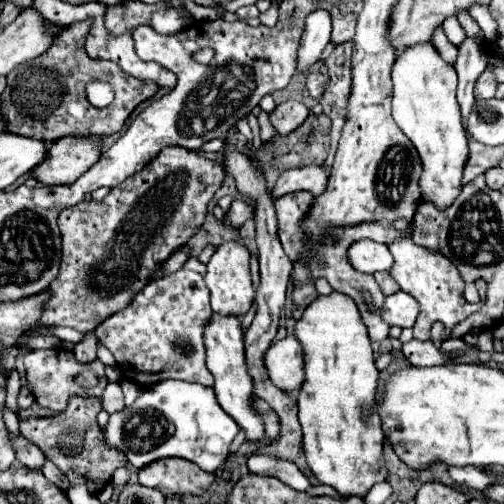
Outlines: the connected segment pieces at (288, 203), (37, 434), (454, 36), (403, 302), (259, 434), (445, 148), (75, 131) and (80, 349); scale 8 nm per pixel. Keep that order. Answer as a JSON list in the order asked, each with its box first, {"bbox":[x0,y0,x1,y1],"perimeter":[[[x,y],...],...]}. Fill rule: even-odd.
[{"bbox":[274,192,314,262],"perimeter":[[[294,192],[274,200],[274,208],[278,214],[278,238],[292,262],[298,258],[298,252],[302,252],[300,220],[310,208],[312,198],[314,196],[310,192]]]},{"bbox":[20,396,126,494],"perimeter":[[[72,396],[68,410],[52,418],[20,418],[20,434],[36,444],[46,458],[50,458],[70,480],[70,484],[84,484],[92,494],[98,494],[112,478],[114,470],[126,464],[126,456],[116,448],[106,448],[102,440],[102,430],[96,422],[98,412],[102,410],[100,398]]]},{"bbox":[442,16,466,47],"perimeter":[[[456,16],[446,18],[442,24],[442,27],[444,28],[447,38],[456,47],[459,47],[466,38],[465,31],[457,21]]]},{"bbox":[378,292,418,328],"perimeter":[[[396,292],[386,296],[386,302],[378,312],[382,320],[388,322],[390,326],[412,328],[418,316],[418,302],[410,298],[406,292]]]},{"bbox":[204,316,264,440],"perimeter":[[[210,316],[210,324],[206,324],[204,332],[204,344],[206,344],[206,366],[210,368],[214,376],[214,394],[218,398],[218,404],[238,422],[242,430],[246,430],[248,440],[260,440],[264,438],[264,424],[262,420],[250,412],[250,398],[252,398],[252,380],[246,372],[244,362],[244,336],[240,328],[238,316]]]},{"bbox":[392,42,468,208],"perimeter":[[[432,42],[414,44],[396,58],[392,82],[392,116],[400,130],[412,140],[424,164],[424,174],[420,180],[422,198],[434,202],[438,208],[446,208],[456,200],[454,196],[460,194],[462,168],[468,158],[466,132],[462,128],[460,108],[456,102],[456,70],[452,64],[442,60]]]},{"bbox":[2,22,158,142],"perimeter":[[[76,22],[64,28],[42,56],[20,64],[6,76],[8,86],[2,92],[6,130],[46,142],[54,142],[64,136],[114,134],[124,126],[130,112],[158,90],[154,82],[128,76],[118,66],[114,66],[114,62],[92,60],[84,50],[88,30],[90,22]],[[96,80],[108,82],[114,90],[114,102],[106,108],[96,108],[86,98],[86,84]]]},{"bbox":[74,332,98,362],"perimeter":[[[94,332],[84,334],[84,338],[80,342],[74,344],[74,356],[82,362],[92,362],[96,358],[96,348],[98,348],[98,338]]]}]

